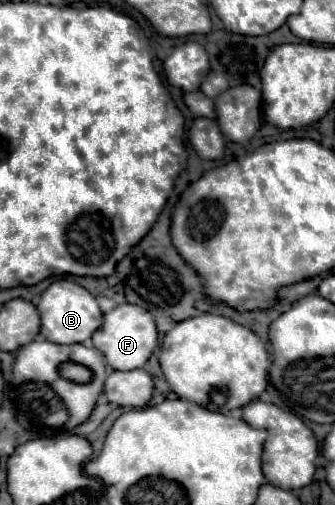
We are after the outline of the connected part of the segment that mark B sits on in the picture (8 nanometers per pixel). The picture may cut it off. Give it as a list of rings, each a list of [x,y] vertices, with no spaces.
[[[55,280],[43,294],[37,304],[41,312],[41,334],[53,344],[77,344],[91,338],[95,330],[103,324],[103,314],[97,306],[97,300],[83,286],[69,280]]]

